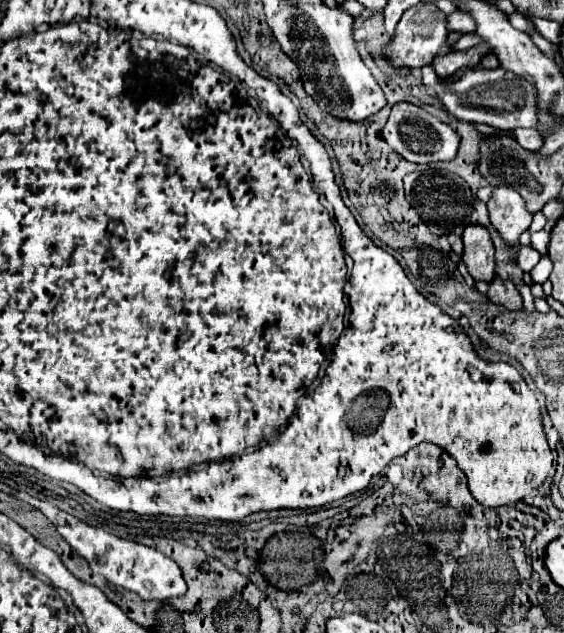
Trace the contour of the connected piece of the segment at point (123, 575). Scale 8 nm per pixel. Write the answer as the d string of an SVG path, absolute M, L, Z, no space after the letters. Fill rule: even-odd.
M20 493L20 499L30 503L30 505L34 505L36 509L40 509L56 525L58 533L70 543L70 547L76 549L90 563L92 571L102 575L106 581L110 581L114 585L120 585L124 589L130 589L130 591L138 593L142 599L164 601L164 599L180 597L180 595L186 593L186 581L182 577L180 567L170 557L162 555L160 551L156 551L152 547L146 547L146 545L140 545L140 543L134 543L134 541L120 539L120 537L116 537L112 533L106 533L104 529L96 529L96 527L76 519L74 515L60 511L52 503L38 501L36 497L30 497L28 493ZM146 581L152 583L150 589L146 589L146 585L144 585Z

